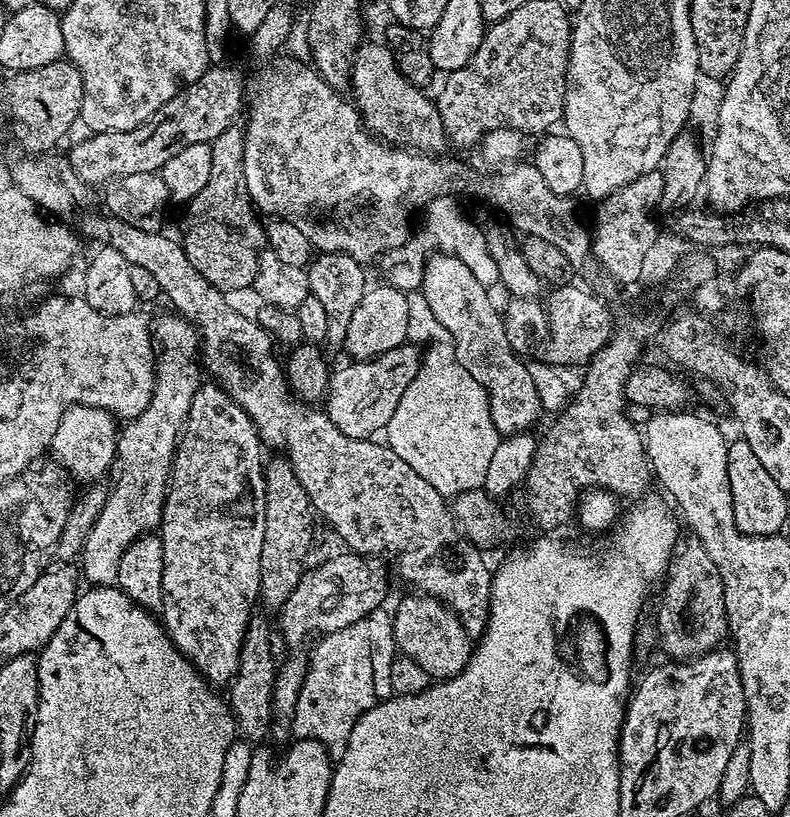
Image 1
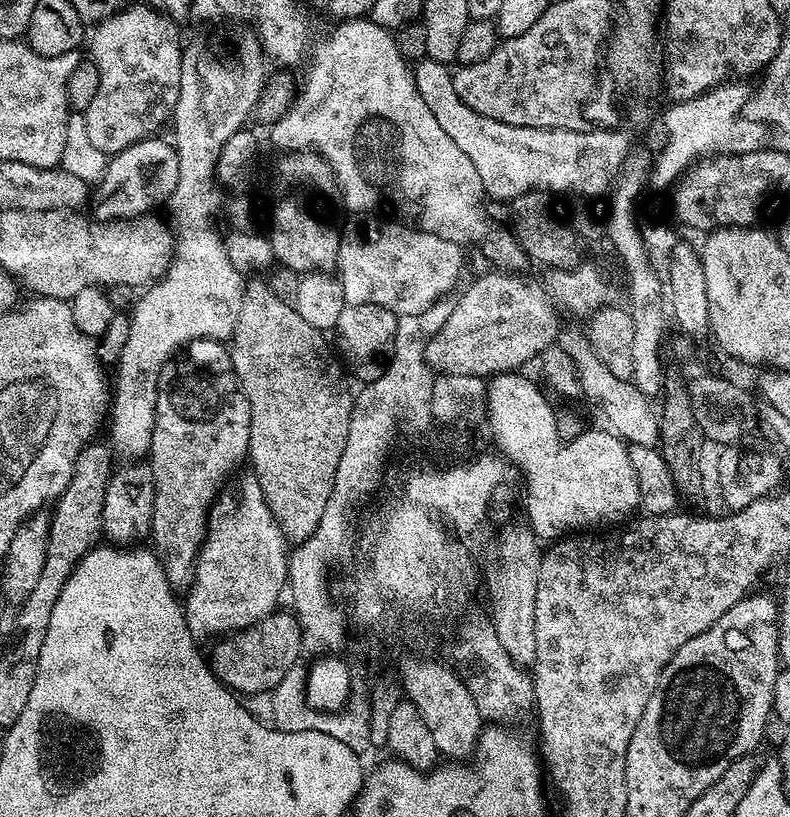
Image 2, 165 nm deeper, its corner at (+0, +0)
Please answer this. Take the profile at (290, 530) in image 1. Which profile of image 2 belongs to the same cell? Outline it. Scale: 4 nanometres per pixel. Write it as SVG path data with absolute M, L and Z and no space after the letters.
M258 278L249 279L245 283L242 310L238 314L236 328L230 337L232 370L235 372L236 382L244 392L244 397L250 406L250 442L248 443L247 463L252 464L253 469L251 468L251 471L256 477L258 486L262 488L262 494L270 506L270 514L274 514L282 534L288 537L293 545L297 545L310 538L314 530L317 529L318 522L321 521L322 510L325 509L326 502L329 501L331 487L334 486L335 470L338 469L338 462L341 461L342 450L345 449L346 436L349 433L353 393L348 392L348 384L344 381L345 369L342 367L337 353L332 353L328 349L327 342L324 341L327 340L325 333L319 332L314 326L310 326L310 322L306 322L306 318L302 318L302 314L298 314L289 301L274 295L271 287L265 281L263 284L262 281L254 279Z

